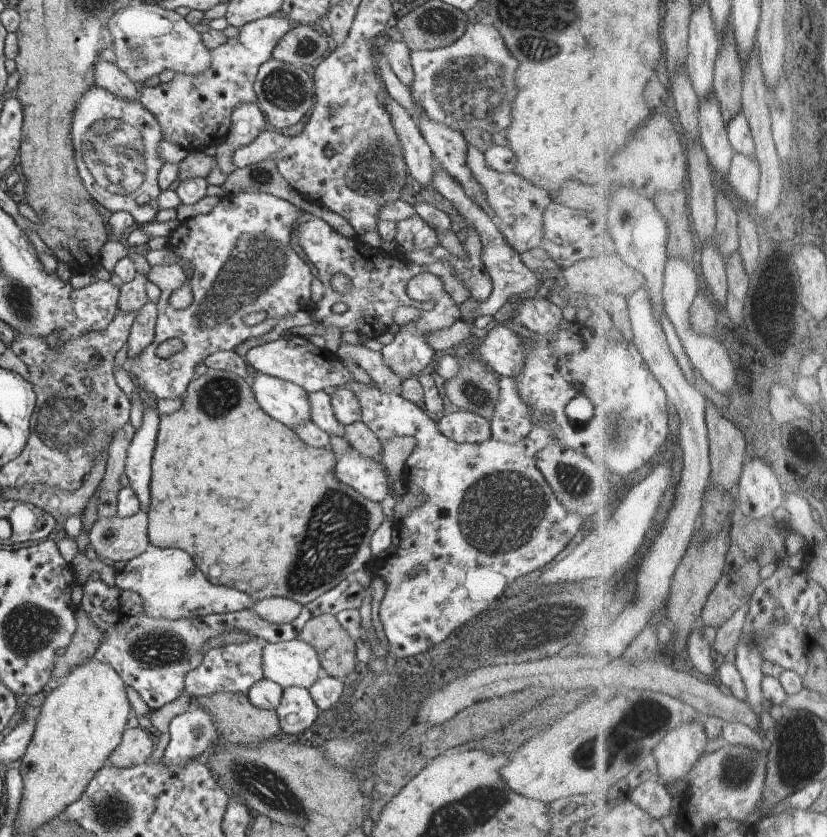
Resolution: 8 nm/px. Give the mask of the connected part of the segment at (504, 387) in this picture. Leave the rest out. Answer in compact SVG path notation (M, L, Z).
M510 375L500 376L498 400L489 423L491 438L508 444L522 442L536 423Z

